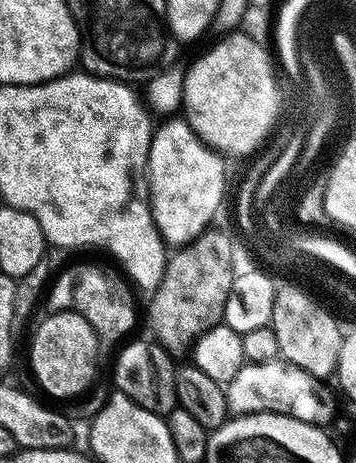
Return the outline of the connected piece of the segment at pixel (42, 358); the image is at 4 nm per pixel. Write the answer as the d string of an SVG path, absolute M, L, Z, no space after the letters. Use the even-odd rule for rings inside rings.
M51 312L35 328L31 336L31 372L35 380L51 396L75 396L95 380L95 363L99 360L101 345L93 326L76 312Z

